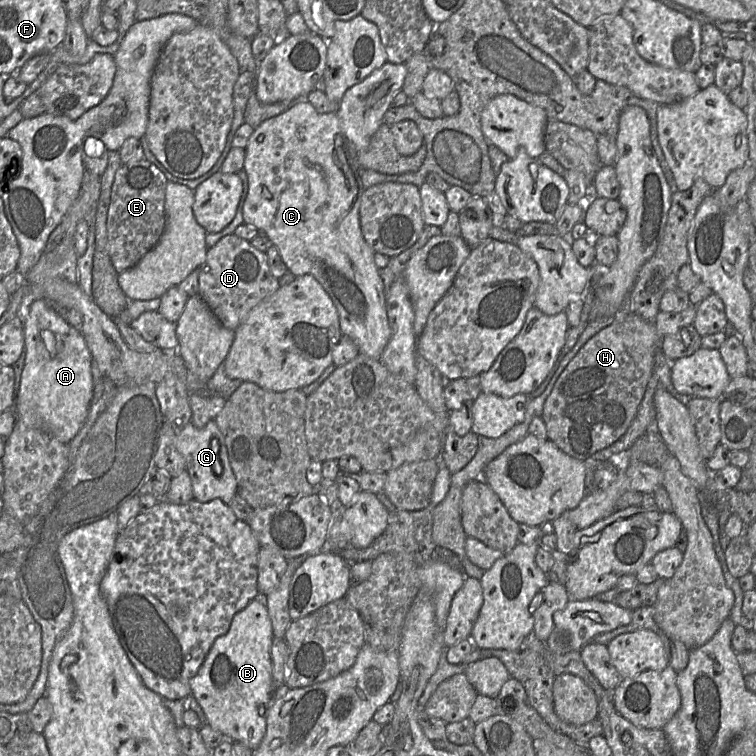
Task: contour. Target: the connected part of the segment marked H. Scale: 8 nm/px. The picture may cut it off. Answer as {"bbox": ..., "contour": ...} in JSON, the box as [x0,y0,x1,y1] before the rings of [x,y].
{"bbox":[542,312,661,461],"contour":[[[634,312],[621,313],[609,326],[590,338],[560,374],[544,403],[542,418],[548,440],[569,456],[586,461],[622,437],[643,399],[661,339],[655,322],[645,320]]]}

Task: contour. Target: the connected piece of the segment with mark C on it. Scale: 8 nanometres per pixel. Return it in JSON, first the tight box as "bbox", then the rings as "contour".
{"bbox":[243,101,391,360],"contour":[[[300,101],[285,110],[284,112],[263,121],[254,128],[245,147],[245,158],[243,169],[248,178],[248,195],[243,205],[244,224],[256,228],[260,233],[265,234],[272,244],[278,249],[283,262],[295,276],[312,275],[319,281],[324,290],[332,299],[339,316],[340,330],[343,335],[351,338],[357,345],[359,353],[363,353],[373,359],[380,360],[382,352],[387,345],[391,328],[386,312],[386,299],[383,281],[379,274],[379,268],[374,262],[375,252],[365,241],[359,219],[360,202],[363,187],[358,175],[358,167],[355,161],[351,160],[346,151],[346,139],[340,127],[340,122],[335,112],[318,113],[315,108],[307,101]]]}

